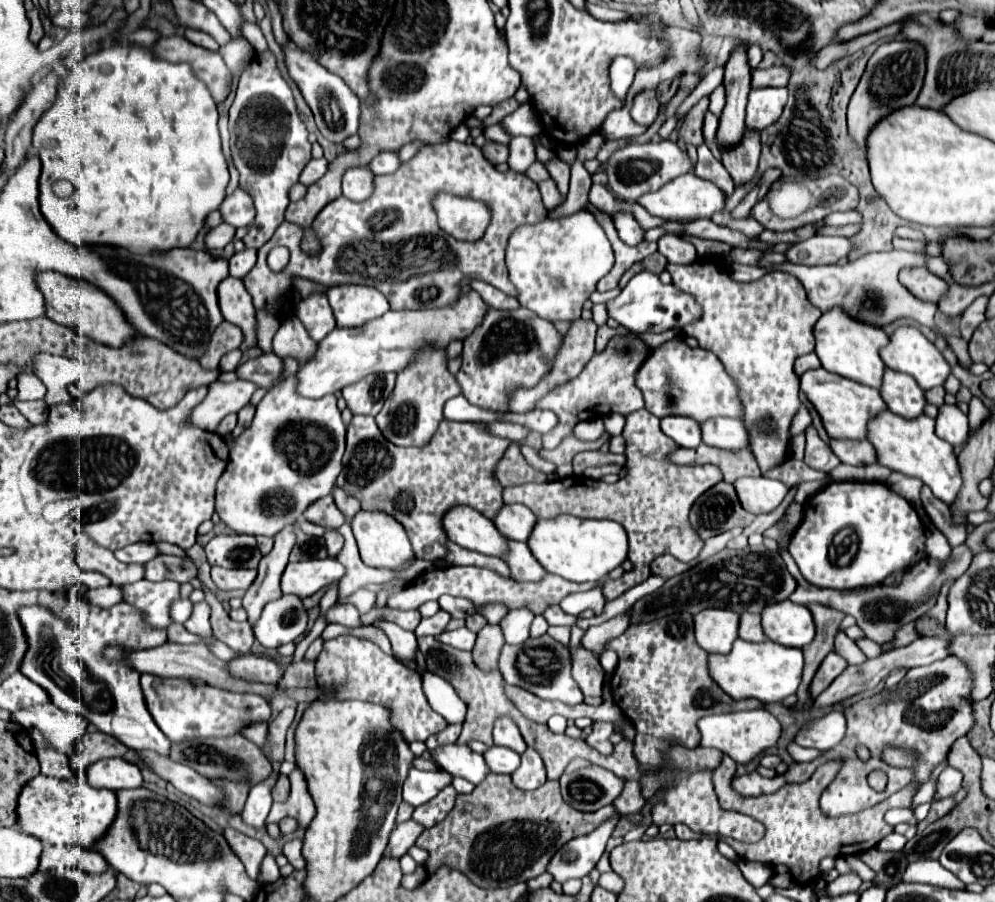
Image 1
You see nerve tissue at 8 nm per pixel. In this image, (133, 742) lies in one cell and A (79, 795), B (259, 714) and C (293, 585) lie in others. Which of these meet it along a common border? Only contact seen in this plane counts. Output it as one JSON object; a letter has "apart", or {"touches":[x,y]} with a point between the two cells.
{"A":"apart","B":{"touches":[154,719]},"C":"apart"}

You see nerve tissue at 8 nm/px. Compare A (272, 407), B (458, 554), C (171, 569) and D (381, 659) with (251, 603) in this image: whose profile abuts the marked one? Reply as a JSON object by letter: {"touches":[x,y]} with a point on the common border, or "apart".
{"A":{"touches":[284,527]},"B":"apart","C":"apart","D":"apart"}

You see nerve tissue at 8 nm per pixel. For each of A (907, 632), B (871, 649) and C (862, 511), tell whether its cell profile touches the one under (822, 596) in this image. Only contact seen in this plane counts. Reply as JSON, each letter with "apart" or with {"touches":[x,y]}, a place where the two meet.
{"A":{"touches":[896,631]},"B":{"touches":[873,640]},"C":{"touches":[825,587]}}

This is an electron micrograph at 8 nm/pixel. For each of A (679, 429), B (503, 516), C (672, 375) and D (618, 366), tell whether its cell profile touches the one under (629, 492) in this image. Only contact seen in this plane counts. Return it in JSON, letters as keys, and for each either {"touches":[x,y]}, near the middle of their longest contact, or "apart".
{"A":{"touches":[666,435]},"B":{"touches":[524,506]},"C":{"touches":[652,413]},"D":{"touches":[635,410]}}

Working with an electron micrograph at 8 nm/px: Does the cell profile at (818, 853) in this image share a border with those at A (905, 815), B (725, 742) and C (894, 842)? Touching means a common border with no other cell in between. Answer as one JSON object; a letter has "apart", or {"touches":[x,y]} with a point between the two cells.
{"A":{"touches":[890,809]},"B":{"touches":[730,758]},"C":{"touches":[883,838]}}

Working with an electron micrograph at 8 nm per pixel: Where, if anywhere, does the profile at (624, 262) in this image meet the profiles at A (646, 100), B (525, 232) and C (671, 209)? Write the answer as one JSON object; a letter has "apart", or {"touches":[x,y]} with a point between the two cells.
{"A":"apart","B":{"touches":[608,240]},"C":"apart"}

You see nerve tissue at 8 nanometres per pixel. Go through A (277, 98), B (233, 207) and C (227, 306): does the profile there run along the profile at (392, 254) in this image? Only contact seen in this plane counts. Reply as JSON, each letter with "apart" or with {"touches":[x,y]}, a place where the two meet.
{"A":{"touches":[272,235]},"B":"apart","C":{"touches":[248,294]}}

